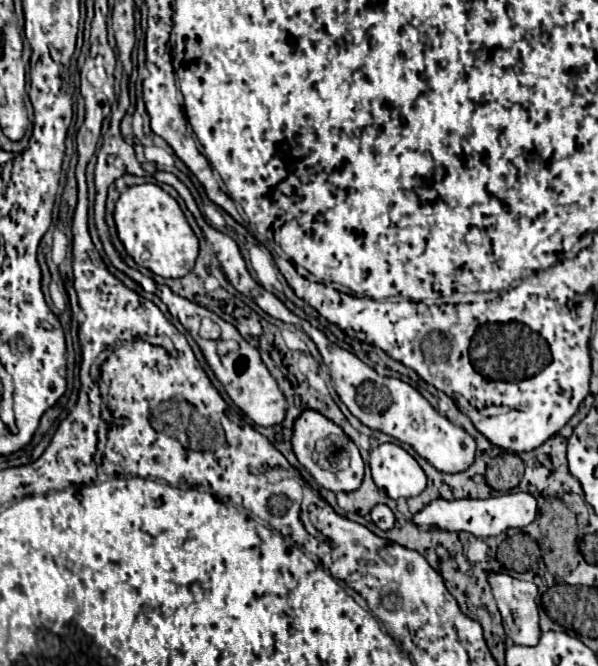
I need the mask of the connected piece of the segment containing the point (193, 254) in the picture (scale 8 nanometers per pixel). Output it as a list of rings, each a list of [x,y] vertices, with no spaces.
[[[158,184],[128,188],[116,202],[114,220],[120,242],[138,266],[144,266],[162,278],[182,278],[192,272],[198,258],[198,238],[186,222],[178,202]]]

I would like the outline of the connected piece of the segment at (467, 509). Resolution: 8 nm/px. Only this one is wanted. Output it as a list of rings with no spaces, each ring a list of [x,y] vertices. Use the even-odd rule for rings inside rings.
[[[510,492],[510,494],[486,498],[486,500],[436,498],[426,508],[422,508],[412,518],[412,522],[416,526],[424,526],[424,528],[438,528],[438,530],[446,530],[446,532],[470,532],[476,538],[490,538],[490,536],[502,534],[508,528],[524,528],[530,522],[534,522],[536,518],[538,518],[536,498],[526,492]]]

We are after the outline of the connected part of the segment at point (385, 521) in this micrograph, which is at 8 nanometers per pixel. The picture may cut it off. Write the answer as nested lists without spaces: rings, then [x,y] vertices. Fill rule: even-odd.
[[[384,504],[374,506],[372,512],[370,512],[370,518],[372,518],[372,522],[374,522],[380,530],[390,530],[390,528],[394,526],[394,522],[396,522],[392,510],[390,510],[388,506],[384,506]]]

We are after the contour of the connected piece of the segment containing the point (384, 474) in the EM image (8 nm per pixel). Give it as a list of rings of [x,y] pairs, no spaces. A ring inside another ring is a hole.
[[[380,444],[370,452],[370,470],[378,488],[394,500],[424,492],[426,474],[420,464],[396,444]]]

